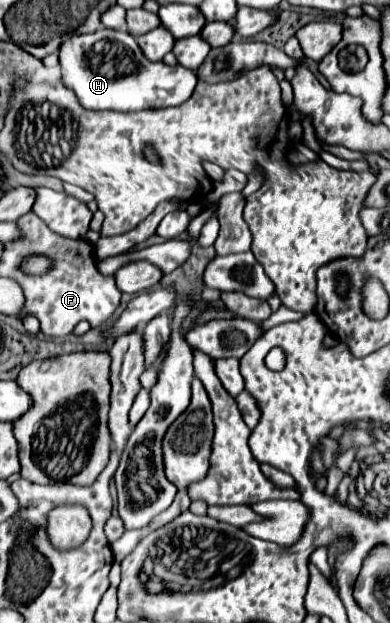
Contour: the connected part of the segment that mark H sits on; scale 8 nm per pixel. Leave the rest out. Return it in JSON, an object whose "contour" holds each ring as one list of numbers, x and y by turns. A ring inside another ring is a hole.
{"contour":[[99,28,91,34,71,34,59,48,59,62,61,62,61,70,63,70,63,84,67,84,67,88,71,88,77,96,79,96,79,102,85,106,85,108,91,108,91,110,119,110,119,112,135,112,135,110,147,110,147,108,165,108,165,106,179,106,183,104,185,100,189,100,189,96,193,94,195,86,197,86,197,74,193,70,187,70,183,66,167,66,163,62,155,64,155,62,149,62,143,52,139,50,135,38,125,32,125,30,109,30,109,28]]}

